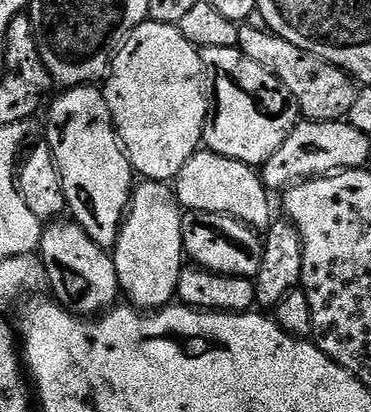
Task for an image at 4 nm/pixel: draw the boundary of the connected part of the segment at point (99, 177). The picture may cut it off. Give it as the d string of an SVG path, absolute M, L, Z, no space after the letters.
M77 85L64 88L60 93L63 94L50 102L51 110L50 105L46 110L45 144L55 157L55 166L63 180L70 216L93 243L111 251L119 238L137 177L111 121L103 89L95 85Z

